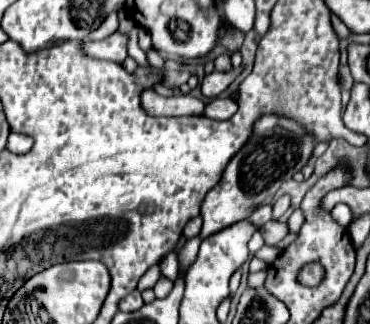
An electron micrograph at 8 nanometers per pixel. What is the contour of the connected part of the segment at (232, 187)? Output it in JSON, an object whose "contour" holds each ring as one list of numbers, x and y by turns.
{"contour":[[261,117,261,125,255,123,253,135,249,143,231,159,227,165,221,183,205,195,201,205,201,217,203,217,203,229,201,235,187,239,183,247,179,249,179,269,181,275,185,275,187,267,197,257,201,241,237,221,247,219,259,205,265,205,267,201,273,201,273,195,281,187,283,181,291,179,293,173,301,171,313,151,315,141,293,121,281,121,275,117]]}

